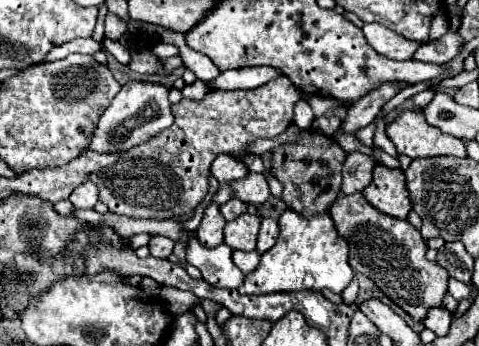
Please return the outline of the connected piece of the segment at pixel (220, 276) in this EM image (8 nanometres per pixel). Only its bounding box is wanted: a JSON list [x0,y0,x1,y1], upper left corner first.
[186,238,244,290]

